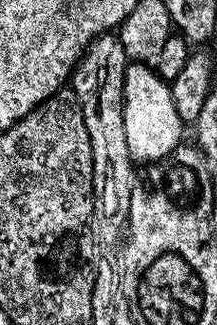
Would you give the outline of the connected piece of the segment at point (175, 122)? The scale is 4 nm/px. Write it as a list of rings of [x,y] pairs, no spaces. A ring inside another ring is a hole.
[[[142,64],[128,65],[123,89],[125,108],[125,141],[129,144],[132,159],[139,164],[159,164],[184,141],[185,123],[177,116],[171,87],[154,69]]]

